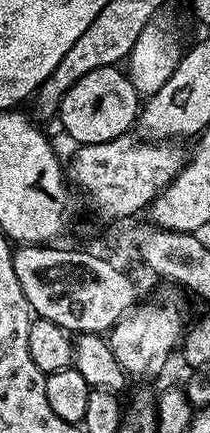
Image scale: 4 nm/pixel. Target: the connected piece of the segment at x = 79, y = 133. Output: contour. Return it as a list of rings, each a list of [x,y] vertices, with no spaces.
[[[107,65],[90,71],[90,75],[82,75],[66,91],[60,104],[58,121],[64,124],[64,129],[76,140],[77,146],[90,143],[106,143],[115,137],[125,136],[128,129],[137,124],[138,114],[142,108],[142,97],[131,85],[131,79],[123,68]]]

